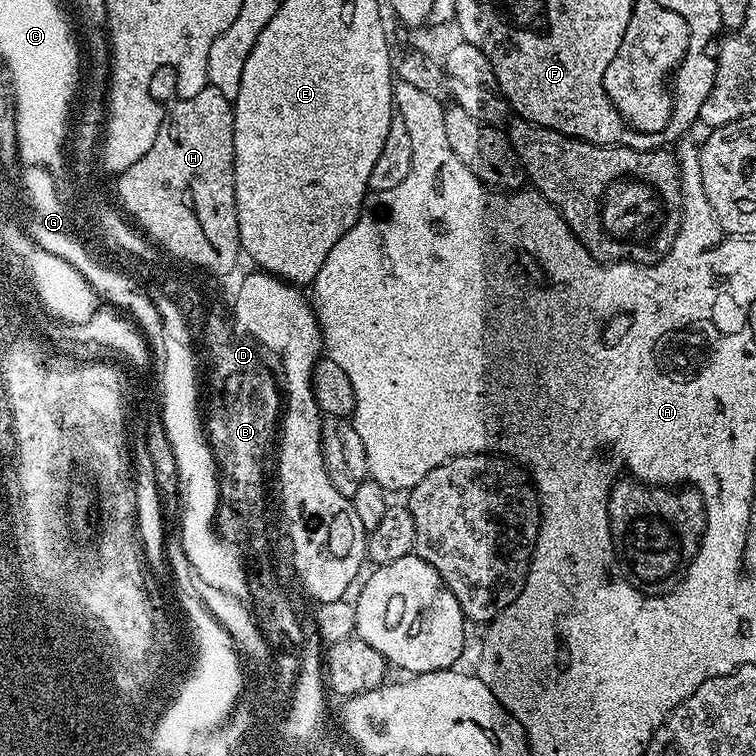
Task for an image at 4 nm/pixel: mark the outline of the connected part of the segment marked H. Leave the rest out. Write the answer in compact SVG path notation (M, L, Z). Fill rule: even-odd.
M205 86L194 94L194 98L185 100L176 100L173 108L169 107L164 114L164 121L158 126L158 134L154 134L154 143L147 150L148 156L144 156L139 164L136 164L127 176L124 176L120 182L120 192L124 197L124 203L132 209L139 217L140 224L146 228L156 239L163 241L172 249L172 252L179 253L180 256L187 256L188 260L196 260L198 264L208 265L209 270L229 270L232 265L232 259L235 254L241 254L240 235L238 234L238 214L236 213L236 195L234 194L234 114L232 113L233 101L227 100L218 89Z

